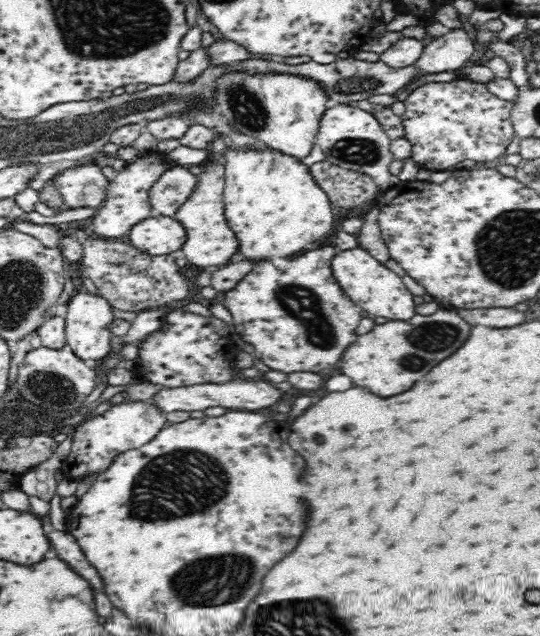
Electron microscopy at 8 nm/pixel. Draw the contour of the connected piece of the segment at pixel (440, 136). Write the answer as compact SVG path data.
M456 78L449 82L425 83L409 94L403 103L406 112L402 114L401 120L404 137L412 144L411 157L428 170L452 170L456 164L464 160L490 165L492 161L498 161L506 154L506 149L515 136L510 119L514 102L504 101L492 95L484 82Z

